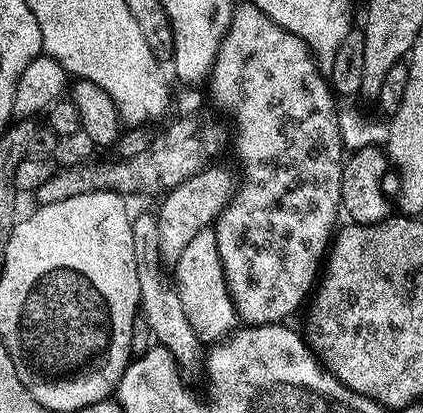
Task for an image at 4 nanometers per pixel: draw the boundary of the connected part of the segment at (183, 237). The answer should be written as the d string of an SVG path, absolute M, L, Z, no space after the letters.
M204 168L162 195L163 203L160 204L159 210L157 209L157 217L161 236L159 257L164 267L174 268L178 264L186 246L193 241L193 236L197 236L197 232L208 229L214 223L227 206L232 192L233 182L231 186L231 180L225 171Z

